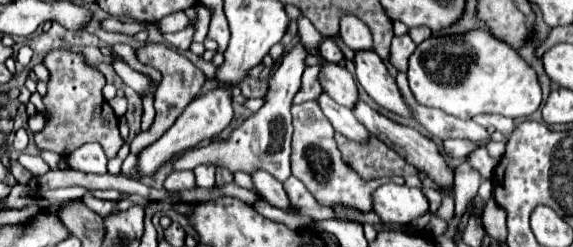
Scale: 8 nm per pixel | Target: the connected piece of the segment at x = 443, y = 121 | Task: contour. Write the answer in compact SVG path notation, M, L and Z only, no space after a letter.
M398 72L396 76L396 84L400 88L400 94L404 98L404 102L408 104L408 108L412 110L412 118L416 122L420 122L432 136L440 138L440 140L448 140L448 138L468 138L472 142L486 142L488 140L488 132L486 128L482 128L480 124L476 124L474 120L458 120L454 116L444 114L442 110L434 110L434 108L426 108L420 106L416 102L416 98L410 94L408 88L408 78L406 74Z

